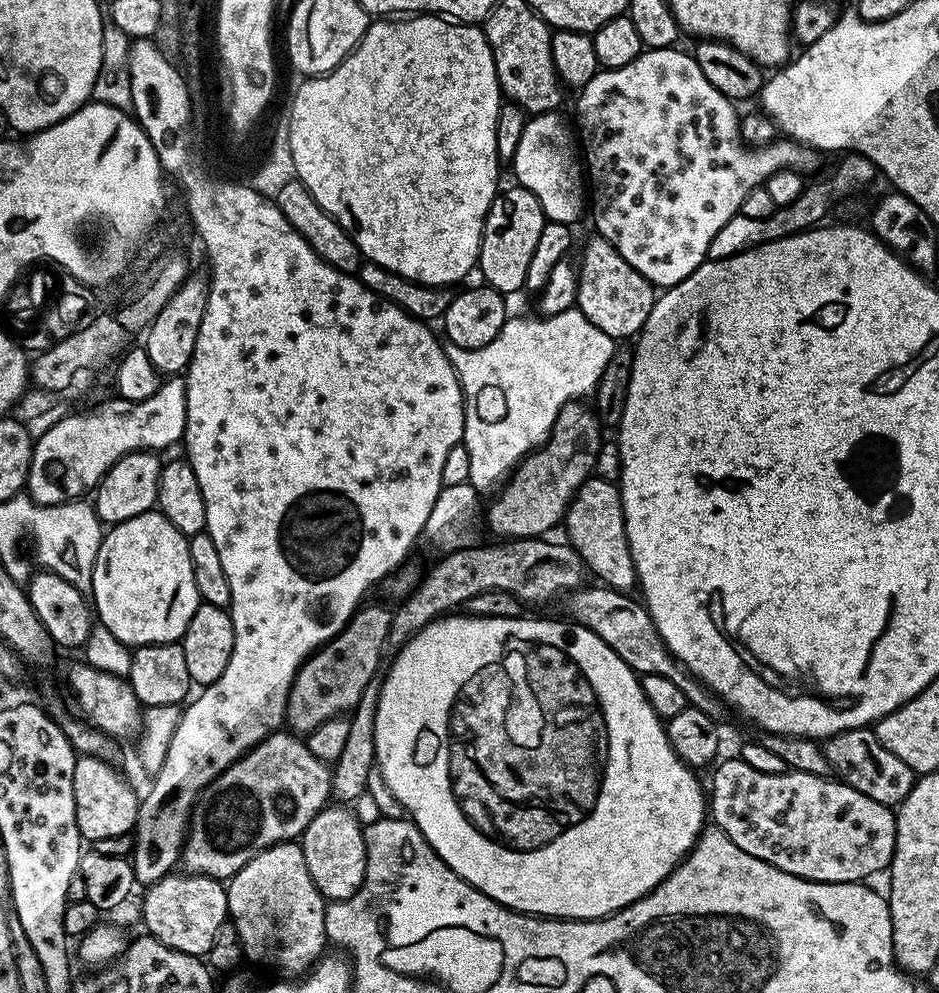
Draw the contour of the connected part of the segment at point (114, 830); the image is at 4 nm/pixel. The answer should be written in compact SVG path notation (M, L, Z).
M80 756L74 766L74 814L77 815L78 830L85 841L117 838L131 833L136 827L136 815L140 809L138 792L136 796L135 790L112 767L109 761L93 756Z

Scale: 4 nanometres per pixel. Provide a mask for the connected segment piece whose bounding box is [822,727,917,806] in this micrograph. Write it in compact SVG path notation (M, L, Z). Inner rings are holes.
M871 727L855 728L829 736L823 741L822 747L832 772L854 790L874 798L874 802L898 806L904 801L906 794L910 794L916 781L917 773L912 772L910 766L902 762L902 758L897 758L895 754L890 754L890 750L886 750L886 746L878 742Z

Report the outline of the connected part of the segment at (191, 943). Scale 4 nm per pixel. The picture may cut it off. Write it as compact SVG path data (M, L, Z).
M169 874L158 882L147 885L144 896L144 924L147 935L158 942L191 956L207 957L214 946L218 926L229 919L228 890L213 876Z

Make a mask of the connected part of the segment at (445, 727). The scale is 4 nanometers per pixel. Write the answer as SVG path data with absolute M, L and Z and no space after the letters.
M463 614L432 620L395 653L392 665L383 673L380 697L374 714L376 767L386 786L401 803L416 829L440 855L440 861L454 874L504 908L529 916L557 920L597 920L614 914L648 892L652 892L692 851L706 821L706 792L700 789L695 771L680 760L672 748L665 725L646 702L641 677L632 671L598 634L575 622L486 618Z

